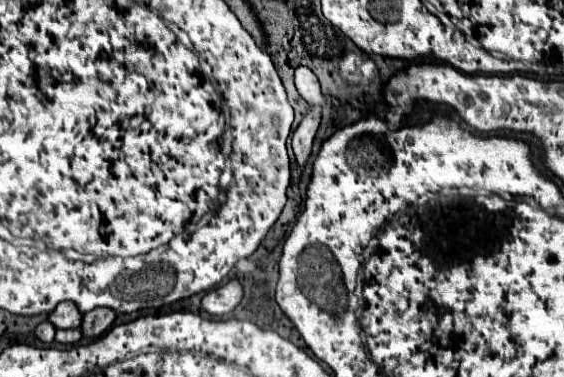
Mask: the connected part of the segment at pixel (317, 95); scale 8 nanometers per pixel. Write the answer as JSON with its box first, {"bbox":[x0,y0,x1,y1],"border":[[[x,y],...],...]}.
{"bbox":[295,67,325,107],"border":[[[297,67],[295,69],[295,87],[311,107],[323,107],[325,105],[325,95],[321,91],[319,79],[309,67]]]}

